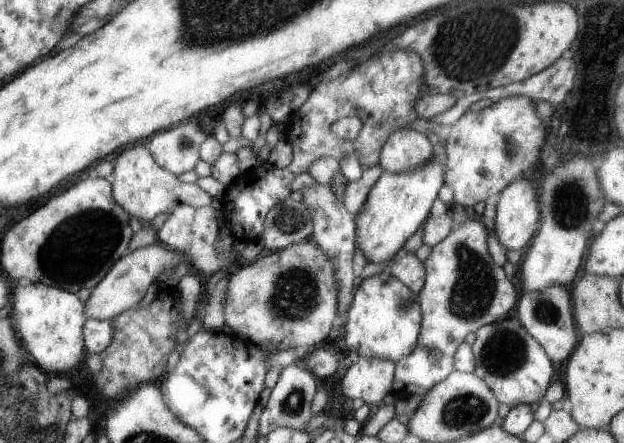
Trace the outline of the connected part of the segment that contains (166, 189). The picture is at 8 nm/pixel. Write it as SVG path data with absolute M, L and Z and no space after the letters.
M139 144L125 149L116 157L111 184L113 198L121 205L125 212L139 219L142 224L150 224L153 218L179 203L194 207L211 206L212 197L197 183L179 181L176 174L161 168L155 162L151 151L146 145Z

